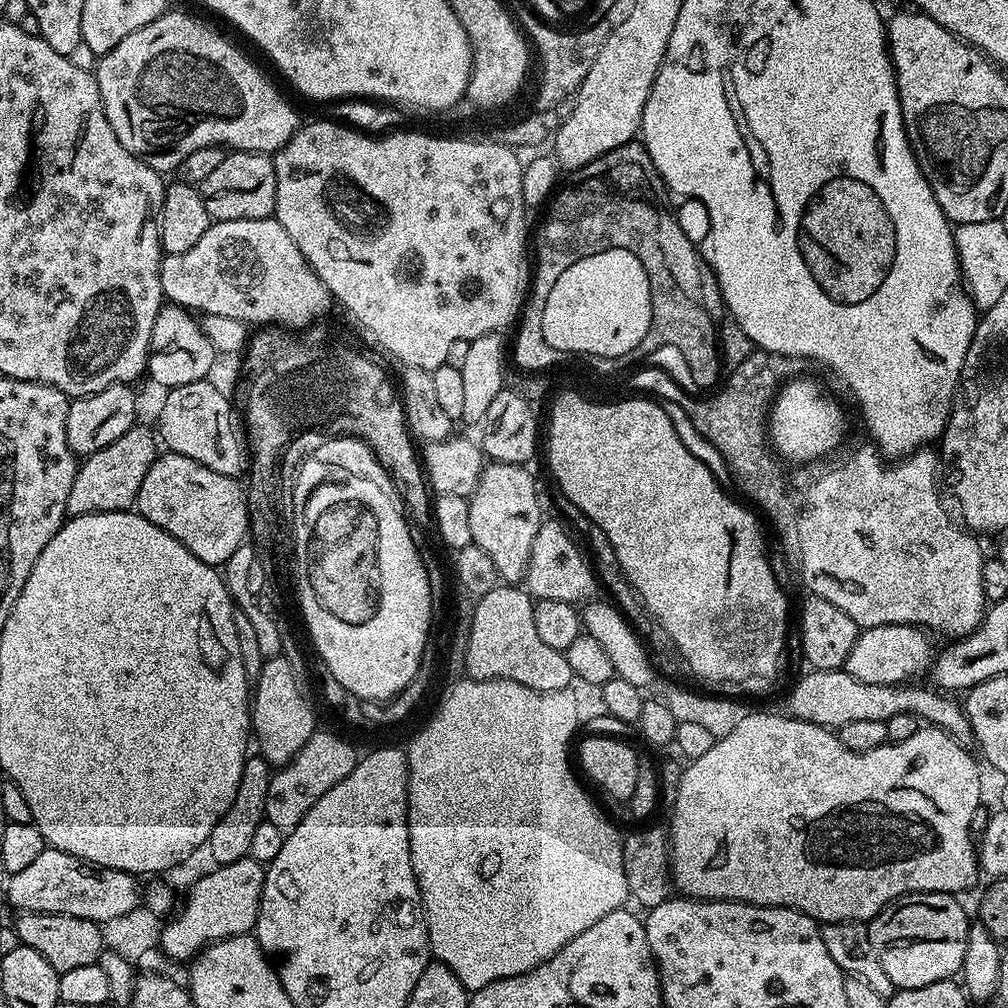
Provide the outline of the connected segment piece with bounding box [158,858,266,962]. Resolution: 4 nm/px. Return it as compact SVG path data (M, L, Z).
M245 858L230 862L229 865L213 867L212 870L213 872L206 873L201 880L193 882L184 909L180 913L177 911L163 925L158 948L172 960L191 961L209 944L228 940L232 936L242 936L255 929L260 895L264 889L265 865Z

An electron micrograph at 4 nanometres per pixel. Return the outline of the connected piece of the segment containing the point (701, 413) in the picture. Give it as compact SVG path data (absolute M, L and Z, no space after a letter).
M754 350L750 354L750 358L746 358L746 362L742 362L742 366L738 366L737 368L731 369L727 373L726 379L723 381L724 389L721 390L721 392L713 391L711 394L713 396L708 396L705 398L705 400L699 400L696 396L691 396L690 393L687 392L684 388L679 388L678 385L675 384L674 381L671 380L670 377L667 376L666 373L663 372L660 368L644 368L641 367L639 370L641 372L633 371L631 373L632 376L632 384L634 387L637 388L637 393L640 394L651 394L653 397L659 398L661 401L663 400L669 400L670 402L676 402L678 405L682 406L682 408L685 410L686 414L689 415L689 418L691 422L694 424L694 429L698 430L699 434L702 434L704 438L706 438L707 442L710 442L710 445L714 446L715 450L718 450L722 458L725 460L725 464L728 467L728 475L730 477L731 483L736 483L738 487L741 488L742 491L745 492L746 495L752 496L752 498L759 498L762 494L771 494L771 492L786 492L786 486L790 482L790 476L787 476L786 473L783 472L782 469L780 469L781 461L777 459L777 457L774 455L773 449L770 447L770 439L769 439L769 409L772 406L773 400L776 399L777 391L785 384L787 384L790 380L793 378L799 377L801 375L800 372L803 370L803 368L806 368L805 361L801 360L799 356L783 356L782 354L778 354L777 352L765 352L763 350Z

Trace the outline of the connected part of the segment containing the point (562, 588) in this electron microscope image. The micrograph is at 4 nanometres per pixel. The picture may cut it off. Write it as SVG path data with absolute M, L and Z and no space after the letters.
M545 519L540 525L534 546L530 550L528 569L524 571L523 587L533 601L549 600L575 605L591 601L597 595L596 588L598 589L598 577L593 565L586 559L581 545L576 545L568 537L567 530L563 528L565 525L559 519L556 520Z

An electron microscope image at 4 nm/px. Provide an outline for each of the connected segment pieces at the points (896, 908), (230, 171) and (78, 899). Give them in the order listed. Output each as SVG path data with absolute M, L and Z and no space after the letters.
M909 892L887 904L878 915L872 917L868 924L870 942L874 946L874 954L878 954L878 962L882 962L882 970L894 982L896 989L930 986L930 982L953 979L962 966L962 958L966 958L966 934L970 917L964 913L955 895L946 892Z
M229 151L222 162L206 178L206 182L198 185L202 202L206 202L206 210L213 221L218 220L257 220L267 216L275 217L276 199L278 198L278 182L274 170L274 159L262 152Z
M51 846L45 847L42 854L38 854L38 858L34 858L34 862L30 862L30 866L26 866L26 870L18 870L17 872L11 873L7 877L8 879L8 900L16 907L16 910L20 912L41 912L42 914L58 914L59 916L73 916L74 918L86 918L90 922L103 926L110 922L112 918L121 918L122 915L130 914L136 908L141 907L142 904L142 884L140 884L135 875L131 872L119 872L113 868L98 868L93 865L84 863L77 856L71 856L68 852L59 852L57 848Z

